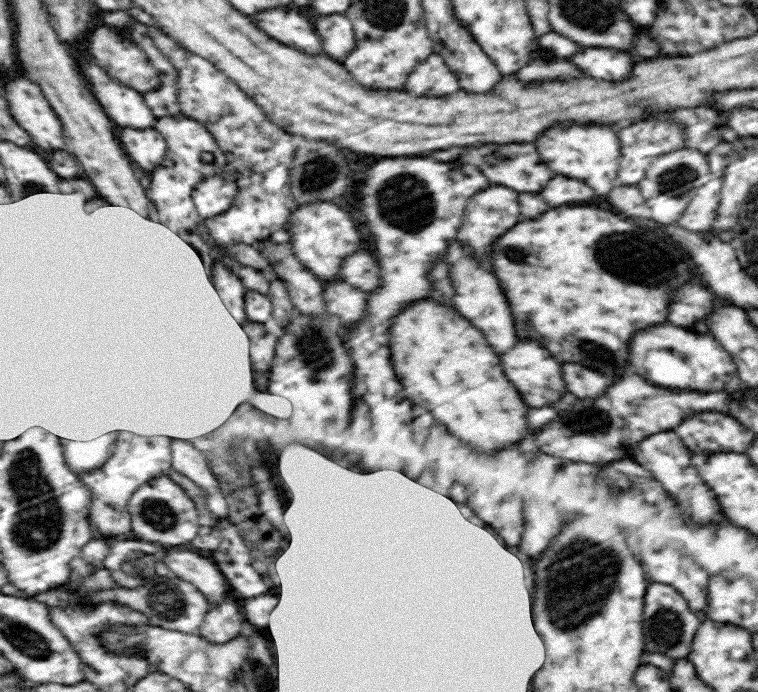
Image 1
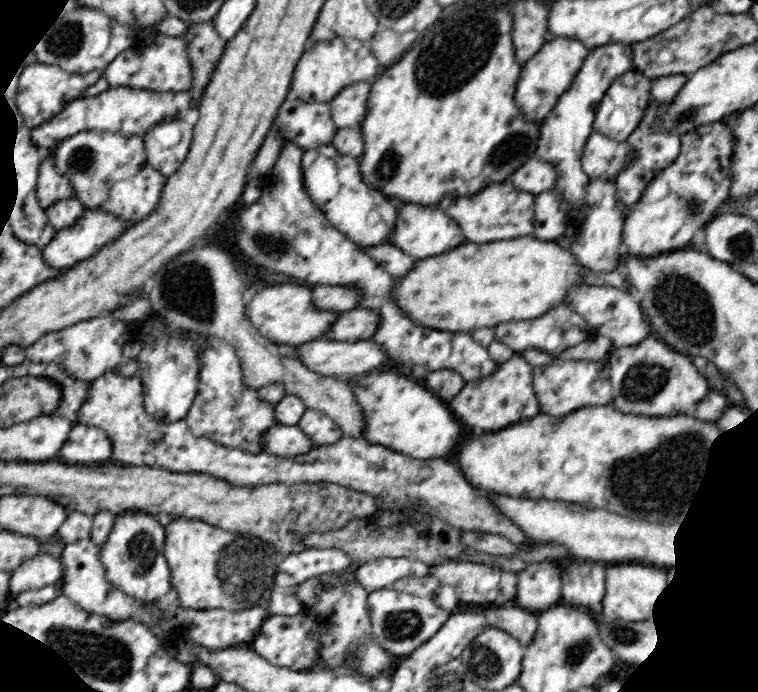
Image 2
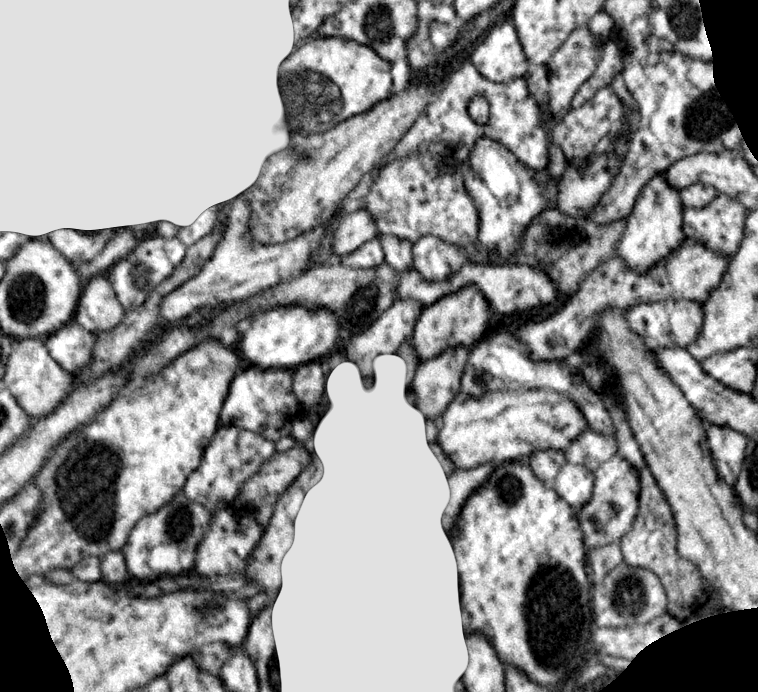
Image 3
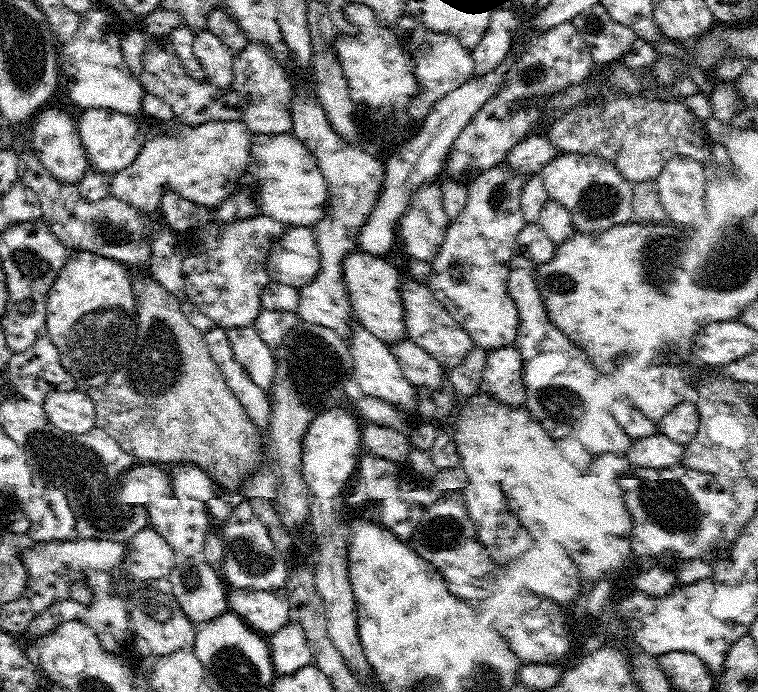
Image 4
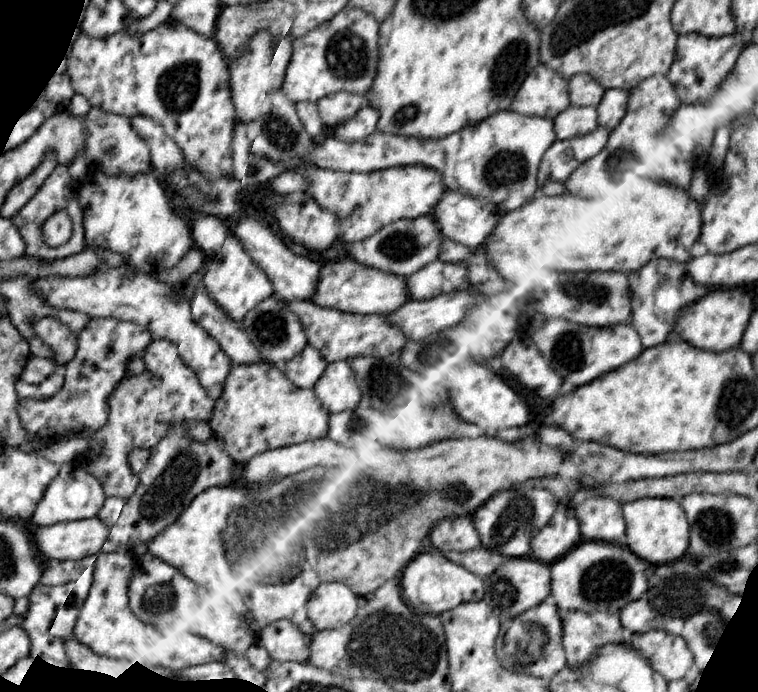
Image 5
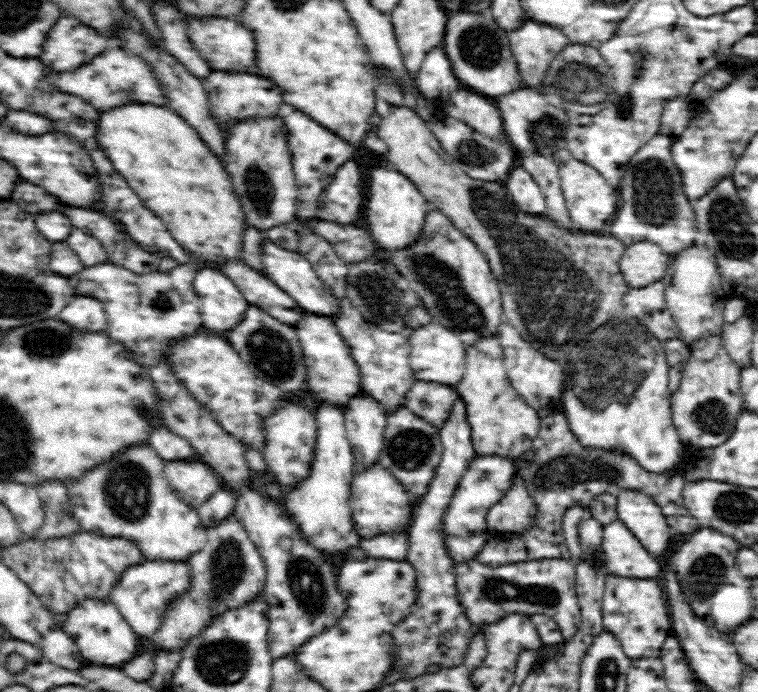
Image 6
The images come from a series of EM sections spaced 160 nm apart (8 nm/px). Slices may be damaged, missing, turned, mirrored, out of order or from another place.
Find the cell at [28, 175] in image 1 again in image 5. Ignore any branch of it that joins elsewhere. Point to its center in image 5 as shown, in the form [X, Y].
[0, 654]

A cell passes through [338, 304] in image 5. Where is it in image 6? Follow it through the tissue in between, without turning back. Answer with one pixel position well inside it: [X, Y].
[330, 374]

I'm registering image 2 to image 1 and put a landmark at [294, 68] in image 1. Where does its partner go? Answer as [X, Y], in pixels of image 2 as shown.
[89, 274]

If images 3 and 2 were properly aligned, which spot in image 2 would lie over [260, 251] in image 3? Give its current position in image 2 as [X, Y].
[385, 498]

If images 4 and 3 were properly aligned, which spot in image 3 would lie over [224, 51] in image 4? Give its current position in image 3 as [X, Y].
[616, 126]

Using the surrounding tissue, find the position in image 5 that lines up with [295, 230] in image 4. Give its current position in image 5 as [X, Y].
[250, 338]

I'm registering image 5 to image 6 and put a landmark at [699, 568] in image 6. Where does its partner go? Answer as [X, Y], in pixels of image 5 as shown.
[14, 559]

